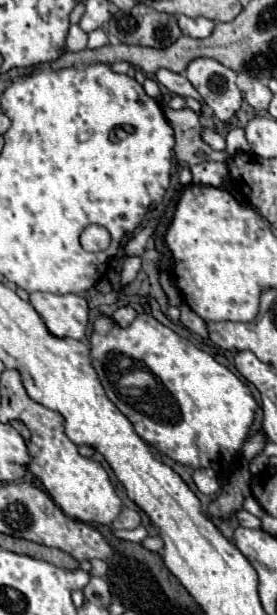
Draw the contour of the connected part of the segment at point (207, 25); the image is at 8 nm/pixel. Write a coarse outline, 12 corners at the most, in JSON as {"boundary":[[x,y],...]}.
{"boundary":[[179,16],[179,28],[191,38],[205,38],[215,30],[209,18]]}

